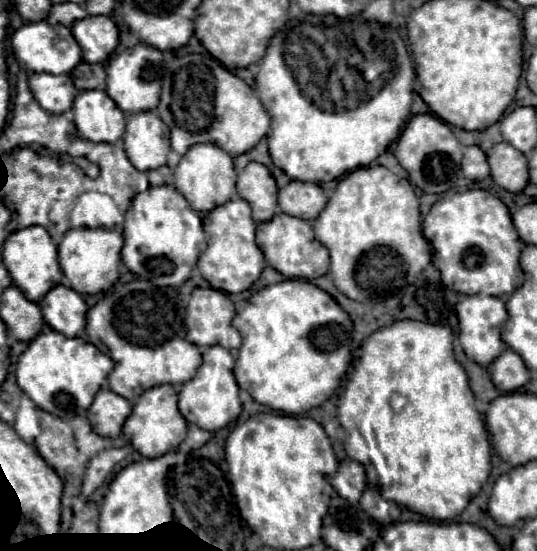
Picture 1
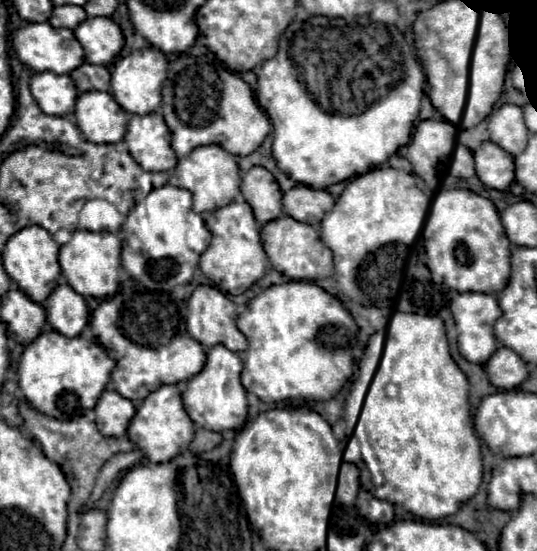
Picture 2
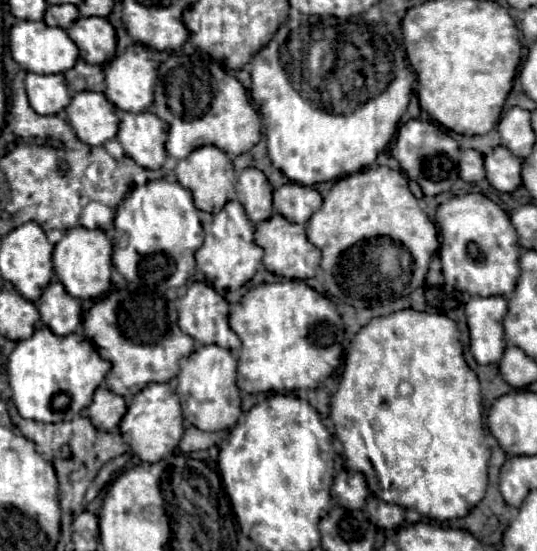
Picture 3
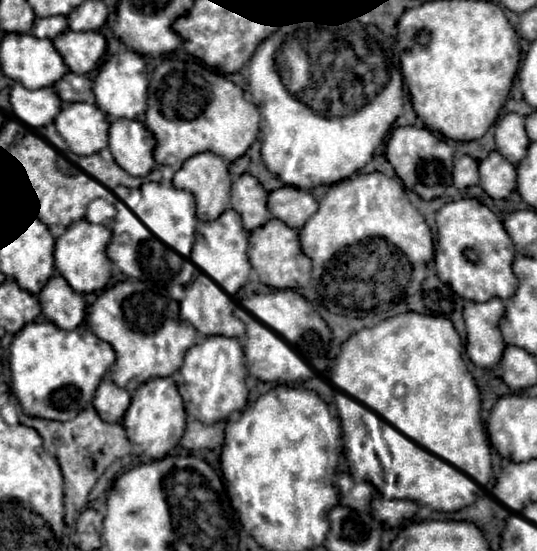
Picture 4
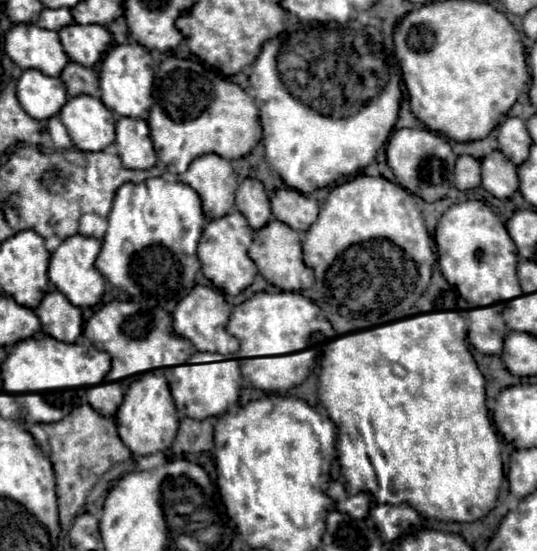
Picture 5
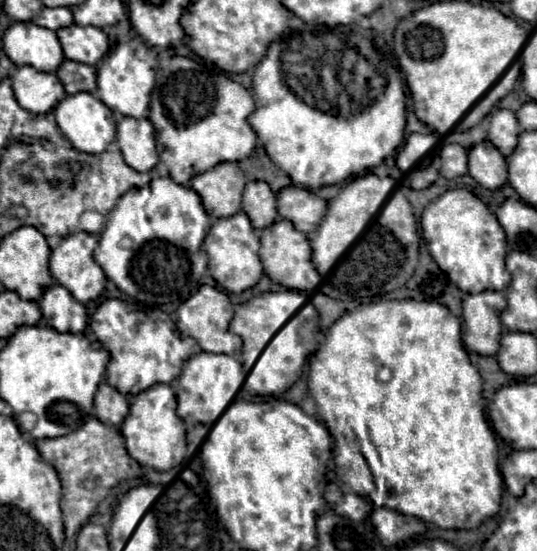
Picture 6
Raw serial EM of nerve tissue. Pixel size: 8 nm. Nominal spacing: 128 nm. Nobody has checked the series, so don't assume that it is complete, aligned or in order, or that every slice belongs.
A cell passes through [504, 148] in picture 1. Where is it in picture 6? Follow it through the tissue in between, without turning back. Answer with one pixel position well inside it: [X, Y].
[488, 167]

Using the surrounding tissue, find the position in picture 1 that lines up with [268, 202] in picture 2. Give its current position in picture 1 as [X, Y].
[262, 201]

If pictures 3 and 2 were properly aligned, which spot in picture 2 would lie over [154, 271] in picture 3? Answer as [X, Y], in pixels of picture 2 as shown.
[158, 272]

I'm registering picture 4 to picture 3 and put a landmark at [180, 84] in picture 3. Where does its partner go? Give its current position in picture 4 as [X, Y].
[175, 90]

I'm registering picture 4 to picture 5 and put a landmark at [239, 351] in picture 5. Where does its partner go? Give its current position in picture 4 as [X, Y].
[245, 336]

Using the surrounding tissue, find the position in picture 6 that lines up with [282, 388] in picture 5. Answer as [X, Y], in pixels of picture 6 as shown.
[277, 390]

